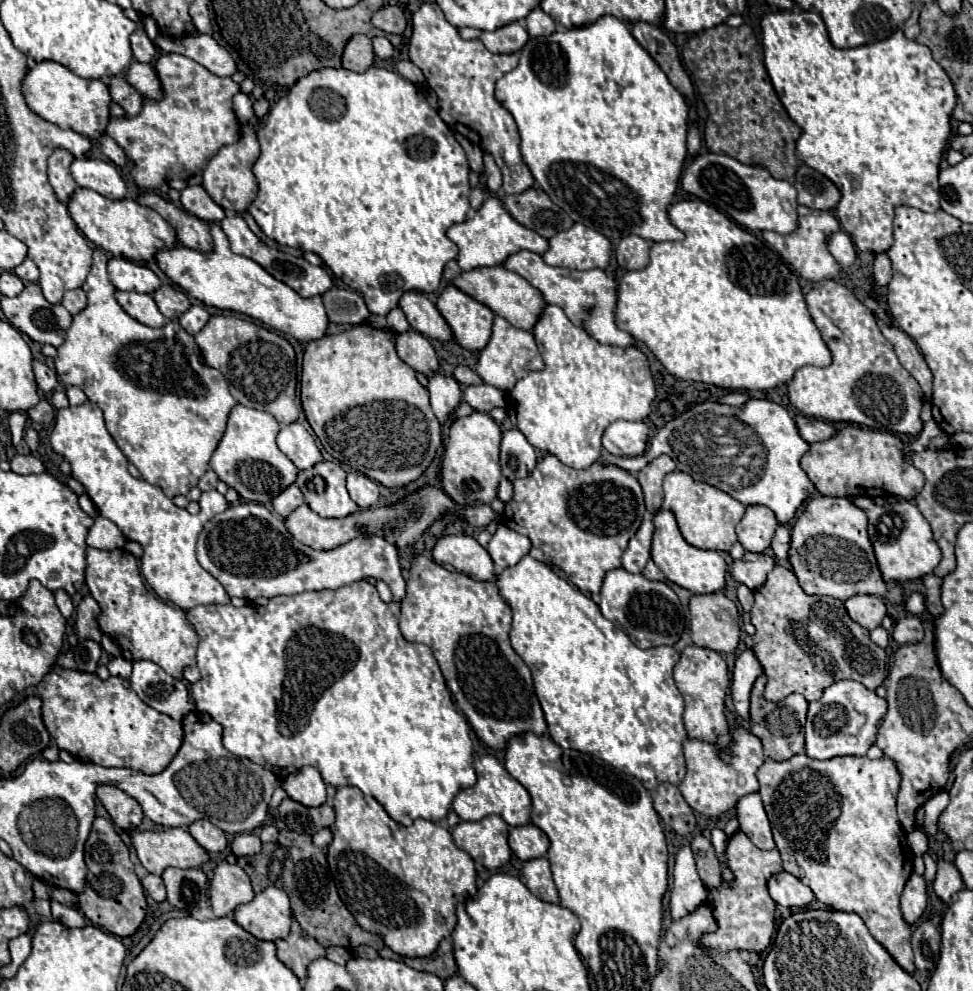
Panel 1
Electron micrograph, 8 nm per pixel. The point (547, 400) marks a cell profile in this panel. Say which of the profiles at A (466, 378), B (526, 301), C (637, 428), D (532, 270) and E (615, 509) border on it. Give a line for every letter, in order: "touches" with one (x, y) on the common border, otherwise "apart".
A: apart
B: touches (539, 317)
C: touches (611, 423)
D: touches (585, 330)
E: touches (567, 464)

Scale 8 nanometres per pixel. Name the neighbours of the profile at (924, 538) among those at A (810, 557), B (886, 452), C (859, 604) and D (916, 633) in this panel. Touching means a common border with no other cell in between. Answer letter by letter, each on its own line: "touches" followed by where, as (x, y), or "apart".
A: touches (875, 555)
B: touches (906, 499)
C: apart
D: apart

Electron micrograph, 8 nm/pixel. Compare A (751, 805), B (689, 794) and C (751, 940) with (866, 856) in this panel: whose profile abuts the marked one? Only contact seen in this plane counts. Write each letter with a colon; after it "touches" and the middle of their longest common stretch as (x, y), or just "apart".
A: touches (768, 819)
B: touches (756, 774)
C: touches (781, 859)

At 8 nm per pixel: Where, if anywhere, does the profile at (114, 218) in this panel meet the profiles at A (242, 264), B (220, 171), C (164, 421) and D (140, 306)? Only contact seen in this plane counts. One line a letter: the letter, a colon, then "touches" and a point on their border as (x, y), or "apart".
A: touches (163, 249)
B: apart
C: touches (103, 250)
D: apart

